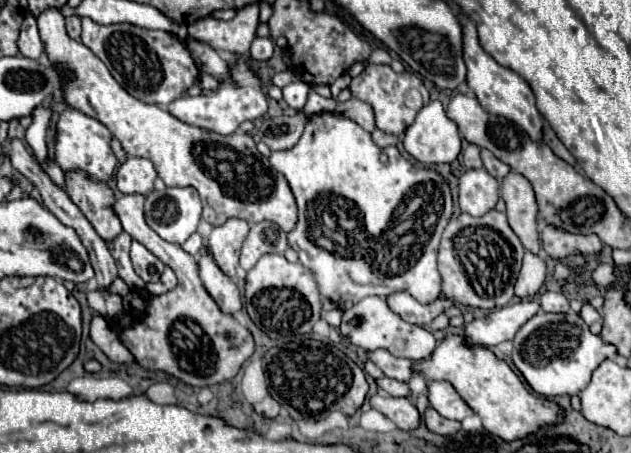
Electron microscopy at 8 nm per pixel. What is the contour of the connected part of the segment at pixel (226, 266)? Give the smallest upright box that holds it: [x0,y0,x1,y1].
[207,219,249,277]

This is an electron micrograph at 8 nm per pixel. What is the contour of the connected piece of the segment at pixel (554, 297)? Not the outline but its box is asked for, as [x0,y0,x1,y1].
[539,291,569,313]

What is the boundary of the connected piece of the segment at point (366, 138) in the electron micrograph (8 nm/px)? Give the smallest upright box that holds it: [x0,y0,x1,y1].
[269,113,453,305]

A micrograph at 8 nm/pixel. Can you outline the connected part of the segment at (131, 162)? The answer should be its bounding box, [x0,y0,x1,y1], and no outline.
[115,157,157,195]

